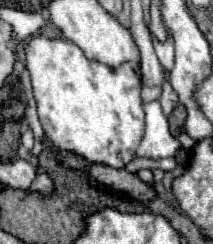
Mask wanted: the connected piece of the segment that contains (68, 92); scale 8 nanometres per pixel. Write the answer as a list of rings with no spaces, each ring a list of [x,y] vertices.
[[[33,36],[25,48],[27,70],[31,74],[33,96],[39,110],[39,120],[45,136],[61,150],[75,152],[89,162],[107,164],[113,168],[123,168],[135,158],[135,150],[145,134],[145,112],[141,106],[141,84],[135,74],[133,64],[125,62],[117,70],[103,66],[99,62],[87,60],[79,46],[69,40],[49,40],[45,36]]]

